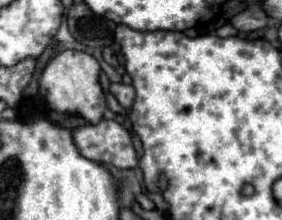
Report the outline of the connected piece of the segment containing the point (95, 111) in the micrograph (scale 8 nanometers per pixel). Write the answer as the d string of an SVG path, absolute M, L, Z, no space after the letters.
M65 49L47 61L39 77L39 95L45 99L47 107L57 113L79 113L89 123L101 121L107 105L105 105L103 89L99 85L99 73L101 67L93 55Z

